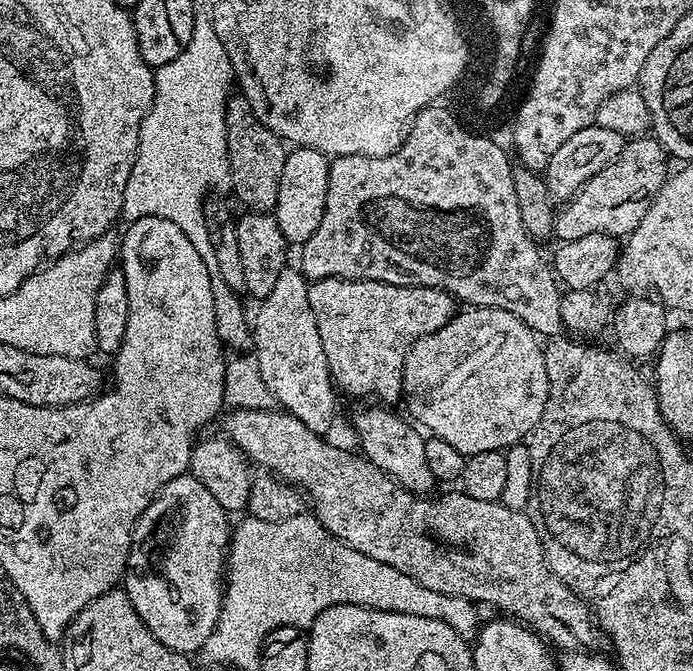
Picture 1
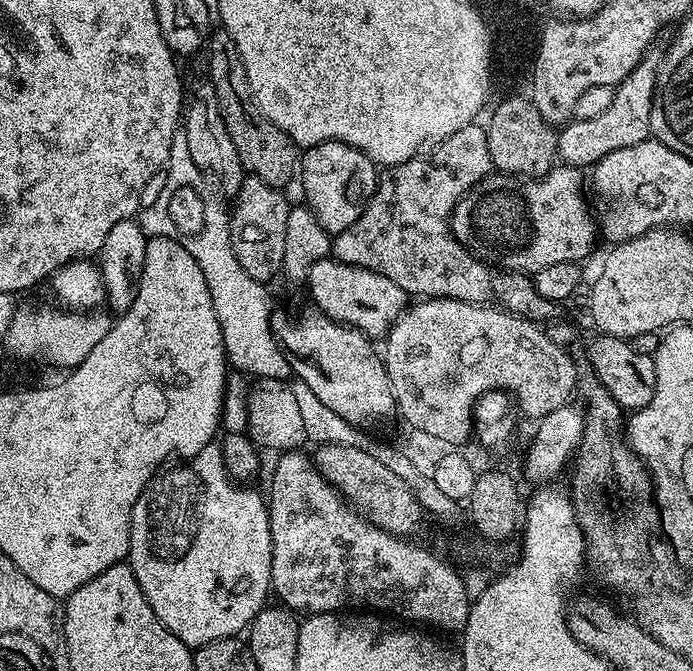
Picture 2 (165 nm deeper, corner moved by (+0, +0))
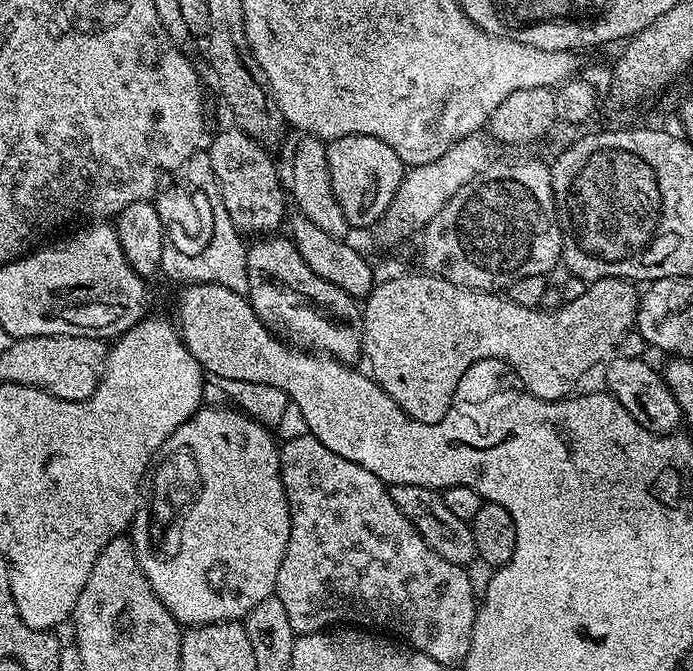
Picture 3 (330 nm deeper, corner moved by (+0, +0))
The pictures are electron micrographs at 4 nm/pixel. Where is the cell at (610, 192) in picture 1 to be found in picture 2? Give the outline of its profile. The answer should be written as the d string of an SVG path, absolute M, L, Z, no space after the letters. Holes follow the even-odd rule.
M553 166L545 176L535 178L525 178L523 176L509 176L507 174L489 174L482 182L474 185L465 196L460 199L452 211L452 233L454 238L467 250L472 253L477 260L482 260L486 264L491 264L493 268L499 268L506 272L523 272L525 274L535 274L538 270L546 270L546 266L555 266L558 262L570 262L571 260L583 261L583 256L588 256L592 252L592 247L598 241L598 224L594 219L593 209L584 201L584 192L580 189L581 169L569 168L567 166Z

